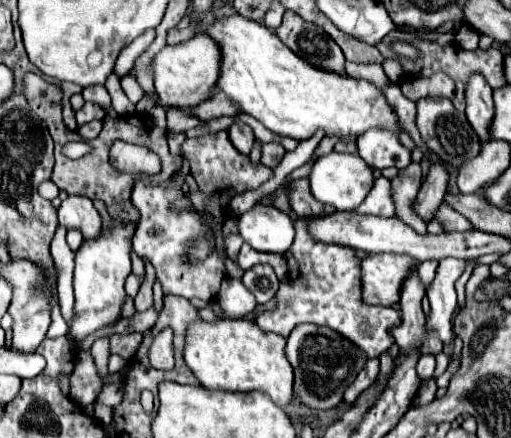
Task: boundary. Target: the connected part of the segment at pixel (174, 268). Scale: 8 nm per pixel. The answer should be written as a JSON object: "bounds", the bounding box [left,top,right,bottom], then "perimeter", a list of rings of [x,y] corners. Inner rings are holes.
{"bounds":[132,175,226,303],"perimeter":[[[182,175],[172,187],[170,187],[170,181],[158,185],[158,187],[146,187],[146,185],[142,185],[142,181],[136,181],[134,191],[132,191],[132,203],[140,211],[140,221],[136,225],[132,245],[138,255],[148,257],[150,263],[154,265],[156,277],[162,281],[164,295],[180,295],[186,299],[200,299],[200,301],[210,303],[218,295],[218,285],[226,277],[226,269],[224,269],[224,261],[218,257],[216,251],[200,263],[192,265],[188,261],[188,257],[186,257],[188,239],[200,237],[204,233],[204,225],[202,225],[198,213],[192,213],[192,211],[176,213],[172,209],[172,203],[182,197],[182,191],[180,191],[182,183],[184,183]]]}

